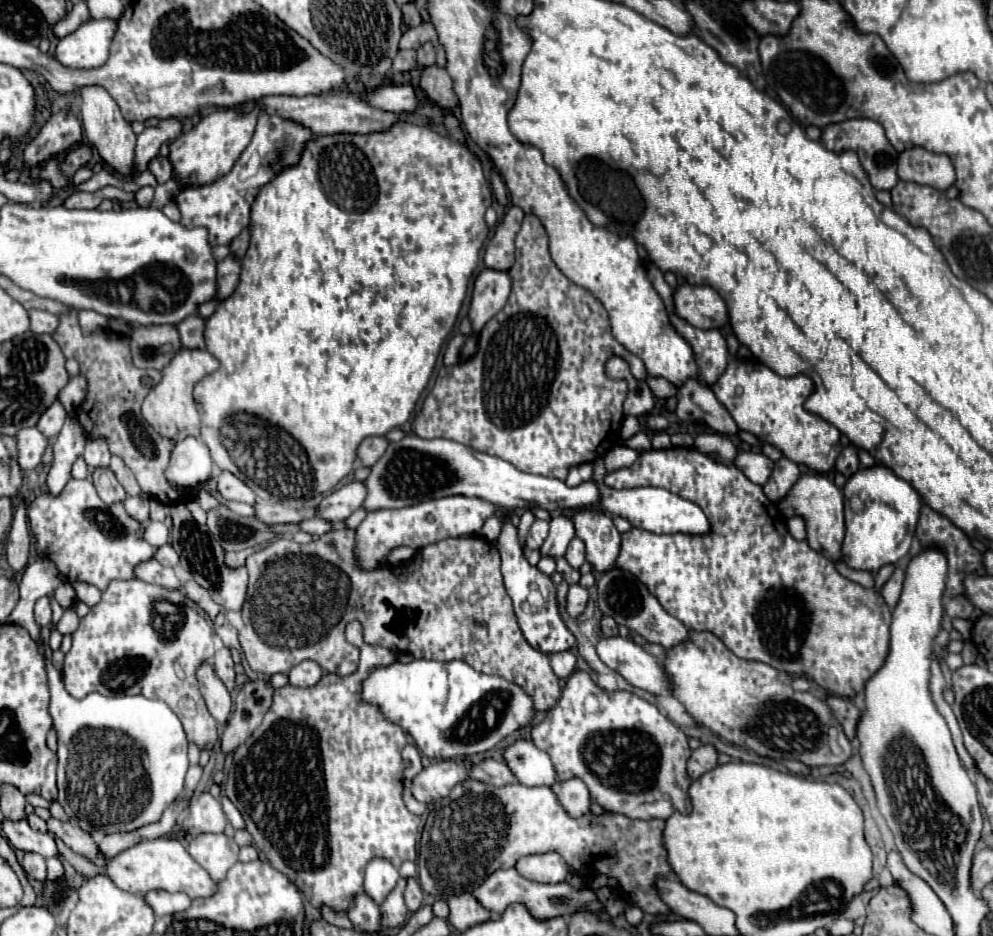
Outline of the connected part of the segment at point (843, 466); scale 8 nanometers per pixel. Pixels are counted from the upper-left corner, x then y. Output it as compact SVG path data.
M853 445L843 447L843 451L835 463L835 469L841 471L845 477L851 477L859 469L859 457L857 457L857 449Z

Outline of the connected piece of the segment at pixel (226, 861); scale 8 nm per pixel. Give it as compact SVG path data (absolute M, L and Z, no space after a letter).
M225 833L197 835L189 843L189 855L209 871L213 881L223 881L229 867L239 859L239 845Z

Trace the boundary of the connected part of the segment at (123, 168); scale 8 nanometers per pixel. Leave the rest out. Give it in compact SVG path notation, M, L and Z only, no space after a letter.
M97 85L81 87L79 95L83 99L83 105L81 105L81 121L83 121L83 129L85 129L85 135L87 135L89 143L93 147L97 147L99 155L103 157L103 161L107 165L111 165L121 175L129 175L131 173L131 167L133 167L135 133L133 133L131 125L121 117L121 111L119 111L115 99L103 87L97 87Z

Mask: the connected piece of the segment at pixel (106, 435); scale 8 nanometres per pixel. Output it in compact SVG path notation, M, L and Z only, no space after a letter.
M71 309L69 315L59 317L59 327L53 333L53 339L59 343L65 357L73 357L81 365L81 373L87 375L89 387L85 401L77 409L77 417L91 439L103 437L109 443L111 453L119 455L125 465L133 471L139 487L153 499L173 505L183 497L179 489L175 489L169 479L165 479L165 467L169 465L169 455L173 451L173 441L161 437L143 417L141 403L149 389L161 379L159 371L141 371L133 367L129 355L129 343L125 337L113 331L97 331L91 335L83 335L77 311Z

